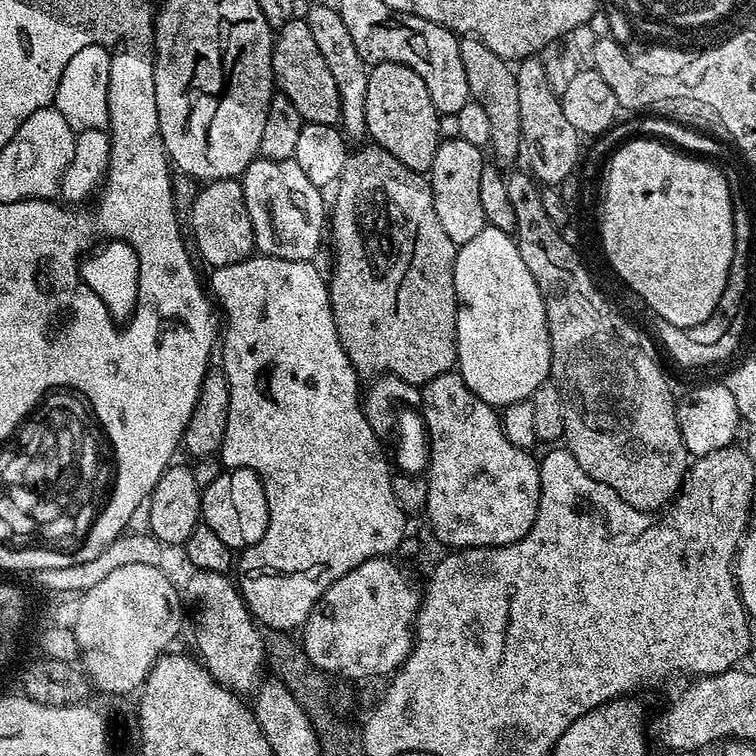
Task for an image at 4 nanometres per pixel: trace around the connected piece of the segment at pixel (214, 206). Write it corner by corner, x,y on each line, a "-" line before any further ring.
239,179
207,181
190,202
190,208
192,208
192,236
196,239
196,248
200,251
201,258
208,263
209,269
242,262
247,256
256,252
254,226
250,226
250,214
246,214
246,194
242,190

